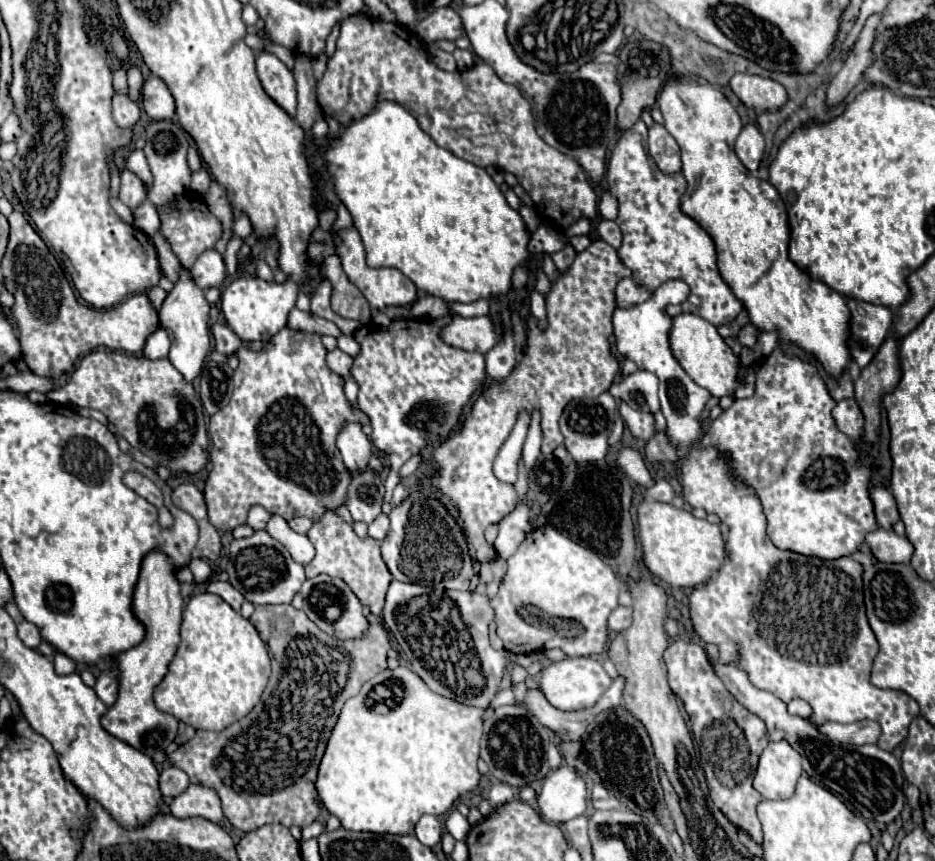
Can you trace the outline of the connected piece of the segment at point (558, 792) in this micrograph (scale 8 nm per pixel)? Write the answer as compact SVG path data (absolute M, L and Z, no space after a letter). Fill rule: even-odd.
M567 764L549 772L537 796L539 814L547 822L567 822L581 816L587 808L585 780Z

